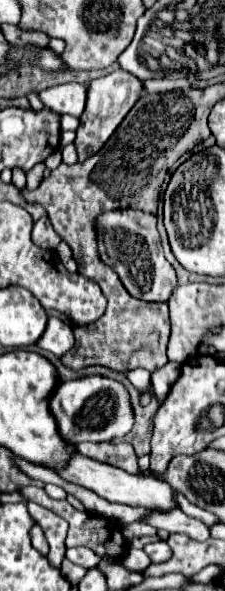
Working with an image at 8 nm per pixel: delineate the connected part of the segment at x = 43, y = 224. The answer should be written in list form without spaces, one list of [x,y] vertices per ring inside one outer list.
[[[42,217],[42,219],[38,219],[35,222],[31,238],[38,247],[42,247],[42,249],[56,249],[58,247],[58,243],[62,241],[60,239],[60,235],[52,229],[52,223],[50,223],[50,219],[48,217]]]

